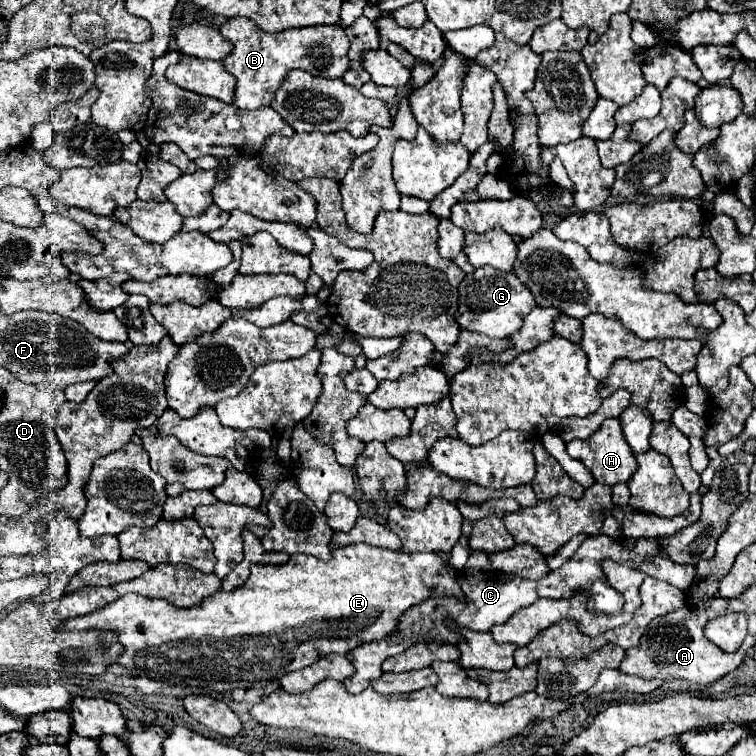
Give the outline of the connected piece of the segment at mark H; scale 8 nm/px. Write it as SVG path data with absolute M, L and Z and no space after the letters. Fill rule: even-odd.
M618 418L604 420L602 426L598 428L598 432L594 432L594 436L590 436L588 440L572 440L572 442L568 442L566 450L570 452L570 456L574 456L576 460L582 460L582 464L586 468L590 468L596 482L606 484L606 486L624 484L634 474L634 470L638 468L636 458L634 458L632 450L628 448L626 440L622 436L622 428L620 428Z

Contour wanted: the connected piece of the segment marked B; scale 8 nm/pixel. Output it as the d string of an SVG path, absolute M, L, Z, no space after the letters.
M228 18L218 30L230 44L232 52L222 60L224 68L236 78L234 106L256 110L272 102L272 92L278 90L284 76L294 70L306 70L320 78L342 78L350 68L348 36L342 26L304 26L266 34L248 18Z

